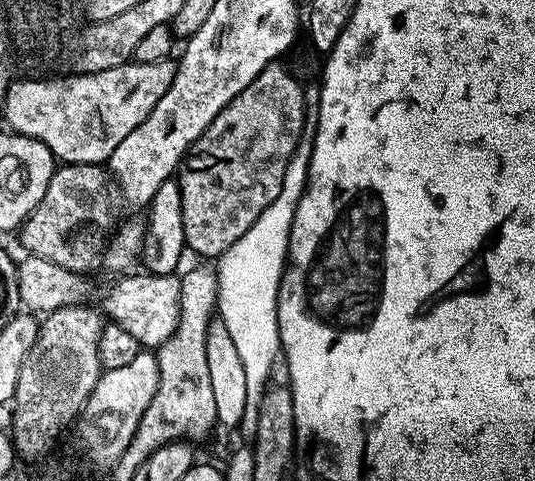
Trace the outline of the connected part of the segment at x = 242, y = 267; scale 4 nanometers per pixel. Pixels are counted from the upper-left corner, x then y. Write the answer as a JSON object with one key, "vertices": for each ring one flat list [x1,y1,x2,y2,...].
{"vertices":[[310,107,306,111,306,122,298,140,296,151,292,151,292,159,288,159,288,171,284,171,284,183,280,195,217,258,218,274,217,316,228,327,228,335,232,335,232,343,236,343,236,352,240,355,240,363,244,363,244,379,248,379,248,403,242,416,240,433,246,439,253,438,258,418,258,404,262,393,271,380,270,372,274,369,274,360,279,360,282,340,278,330,278,292,282,282,282,272,288,264,290,252,290,232,292,219,296,215,296,207,300,203,303,191,306,190,308,167,312,159,314,132,318,129,317,108]]}

